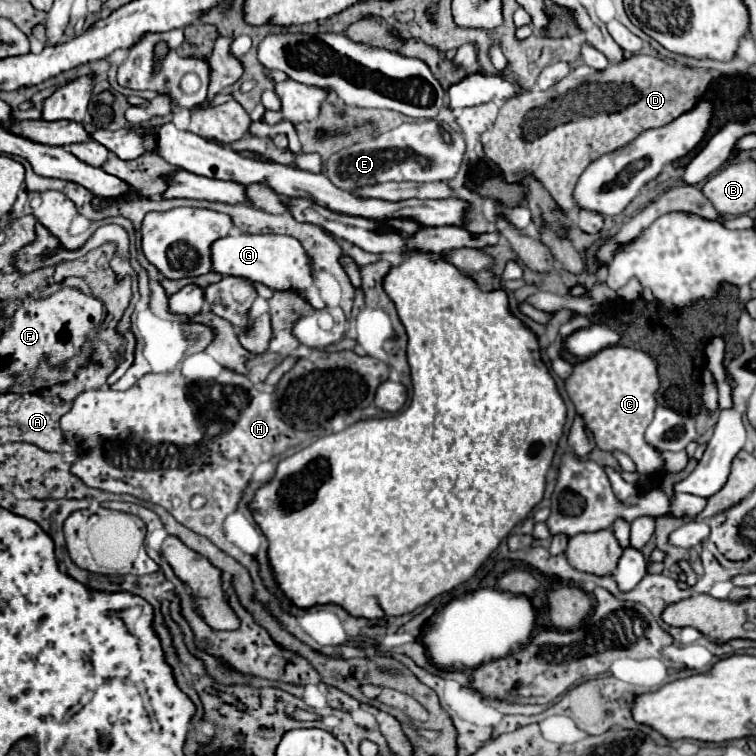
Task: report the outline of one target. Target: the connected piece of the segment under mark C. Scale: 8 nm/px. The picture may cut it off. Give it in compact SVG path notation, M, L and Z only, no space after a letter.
M604 347L594 357L574 365L574 371L564 379L564 387L576 407L576 413L584 419L586 427L592 431L598 449L602 451L622 451L634 463L638 473L628 473L631 483L636 486L647 484L662 473L662 457L644 441L644 431L650 425L656 409L654 393L658 391L658 363L648 353L628 349L628 347Z

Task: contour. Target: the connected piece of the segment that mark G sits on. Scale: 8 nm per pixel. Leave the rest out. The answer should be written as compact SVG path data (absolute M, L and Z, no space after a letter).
M230 233L222 239L216 239L210 247L212 271L222 277L244 277L248 281L264 283L266 287L280 291L280 289L300 289L300 293L312 303L316 309L324 309L326 303L320 297L318 287L312 279L310 259L302 249L300 241L288 235L250 235L250 233Z

